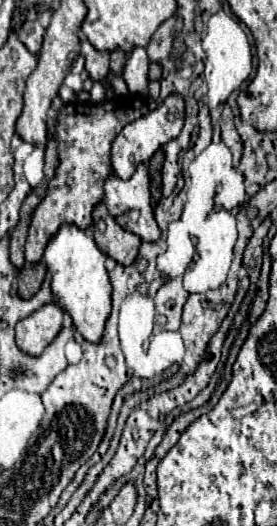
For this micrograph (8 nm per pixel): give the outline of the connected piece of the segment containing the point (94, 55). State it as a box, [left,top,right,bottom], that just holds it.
[81,42,109,82]

